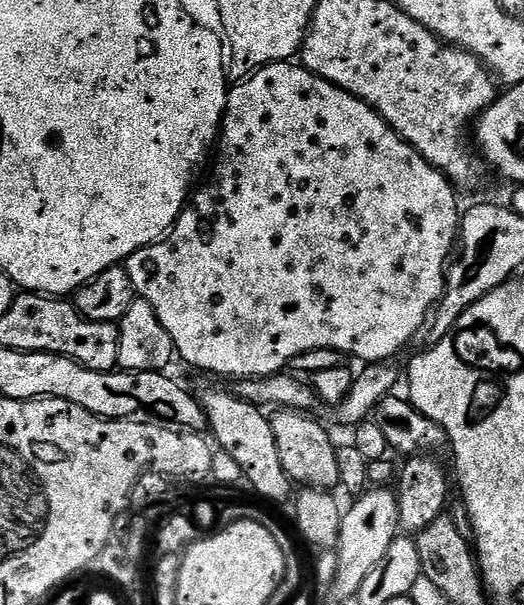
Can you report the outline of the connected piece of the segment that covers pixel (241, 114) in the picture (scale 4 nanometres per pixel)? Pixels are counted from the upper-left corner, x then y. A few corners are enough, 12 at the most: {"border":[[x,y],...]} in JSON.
{"border":[[294,64],[123,265],[178,359],[396,359],[458,191]]}

